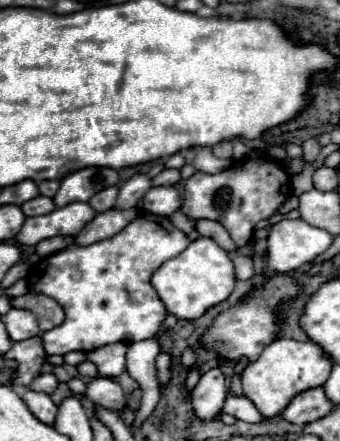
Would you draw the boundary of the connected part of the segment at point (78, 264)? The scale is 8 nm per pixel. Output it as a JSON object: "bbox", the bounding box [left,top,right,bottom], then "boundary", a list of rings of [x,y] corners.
{"bbox":[29,212,189,352],"boundary":[[[143,212],[109,240],[95,242],[87,248],[67,246],[49,258],[41,258],[29,270],[29,290],[51,296],[65,310],[65,322],[43,334],[45,352],[91,352],[105,344],[155,336],[167,310],[149,280],[165,260],[179,256],[187,246],[189,238],[169,218]]]}

